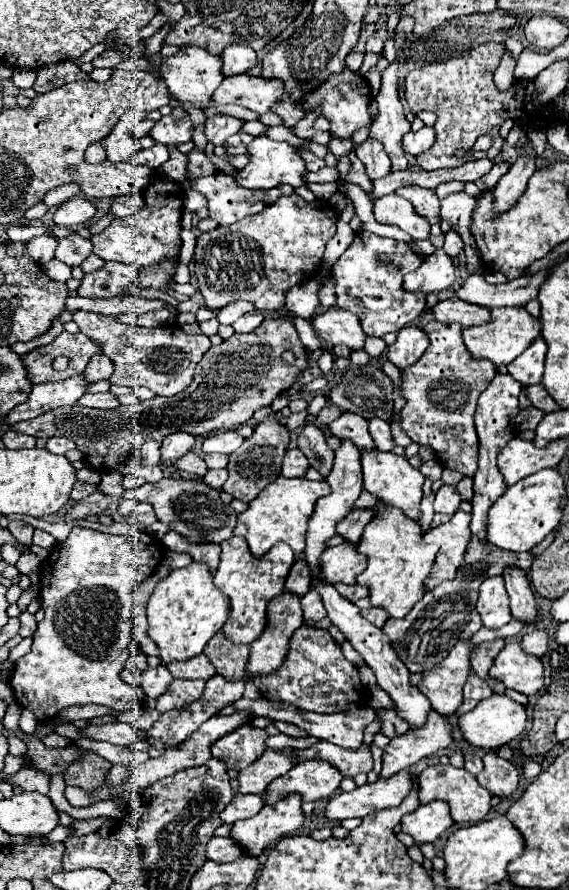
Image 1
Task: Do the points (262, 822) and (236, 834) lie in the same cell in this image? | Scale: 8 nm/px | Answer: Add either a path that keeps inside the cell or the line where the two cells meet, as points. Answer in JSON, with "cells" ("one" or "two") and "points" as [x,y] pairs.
{"cells":"one","points":[[245,830]]}

